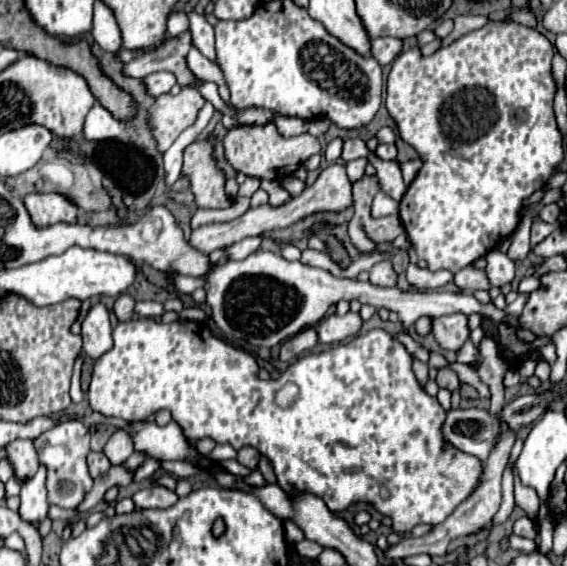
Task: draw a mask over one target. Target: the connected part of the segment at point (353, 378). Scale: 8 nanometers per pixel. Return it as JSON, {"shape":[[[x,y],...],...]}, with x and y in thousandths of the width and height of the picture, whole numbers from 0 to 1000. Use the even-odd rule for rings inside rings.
{"shape":[[[247,562],[247,565],[226,565],[226,569],[212,569],[201,587],[201,615],[194,618],[194,625],[183,625],[180,633],[173,633],[173,640],[166,640],[166,661],[162,661],[162,675],[159,675],[159,689],[155,689],[155,707],[162,724],[183,731],[183,735],[205,735],[215,739],[222,746],[236,746],[243,739],[261,739],[265,731],[279,728],[279,724],[300,724],[303,739],[321,753],[325,767],[332,774],[377,774],[384,784],[409,784],[416,795],[427,788],[448,788],[459,802],[466,802],[480,823],[483,823],[483,837],[490,855],[511,873],[511,869],[547,869],[554,876],[564,876],[575,894],[586,905],[603,905],[610,901],[617,890],[624,887],[656,887],[656,894],[688,912],[691,915],[691,936],[702,943],[716,943],[723,940],[734,926],[776,926],[783,922],[815,883],[822,883],[822,876],[836,866],[836,855],[843,852],[847,841],[847,813],[829,806],[829,802],[815,802],[808,795],[794,795],[794,788],[787,788],[780,781],[780,746],[787,742],[787,728],[783,721],[772,714],[769,703],[755,700],[748,693],[748,686],[737,678],[737,671],[730,668],[727,657],[727,629],[720,625],[720,618],[713,615],[713,608],[705,608],[691,590],[684,590],[681,583],[653,583],[646,590],[628,594],[621,604],[614,608],[596,608],[582,618],[561,622],[561,625],[540,625],[533,633],[526,633],[490,671],[459,671],[455,666],[455,643],[451,633],[430,618],[420,618],[406,608],[399,608],[395,601],[381,597],[370,590],[367,580],[360,580],[360,572],[353,569],[328,569],[328,576],[321,576],[317,569],[275,569],[268,562]],[[501,678],[522,678],[526,682],[526,707],[511,717],[511,721],[494,721],[483,707],[487,693],[494,689],[494,682]]]}

